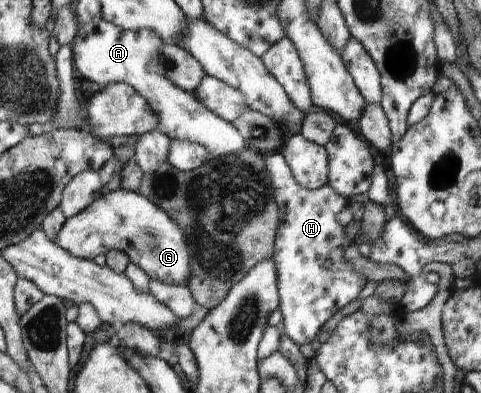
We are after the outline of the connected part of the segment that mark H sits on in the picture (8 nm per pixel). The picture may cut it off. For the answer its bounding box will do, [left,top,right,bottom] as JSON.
[266,152,365,347]

